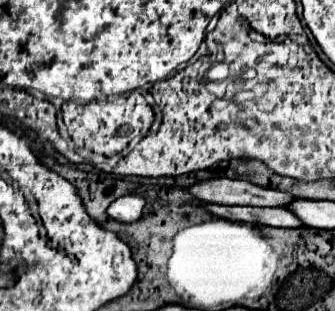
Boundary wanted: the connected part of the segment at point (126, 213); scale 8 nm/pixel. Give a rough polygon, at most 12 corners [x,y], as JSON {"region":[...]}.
{"region":[[138,195],[118,197],[106,213],[116,221],[140,219],[144,199]]}

